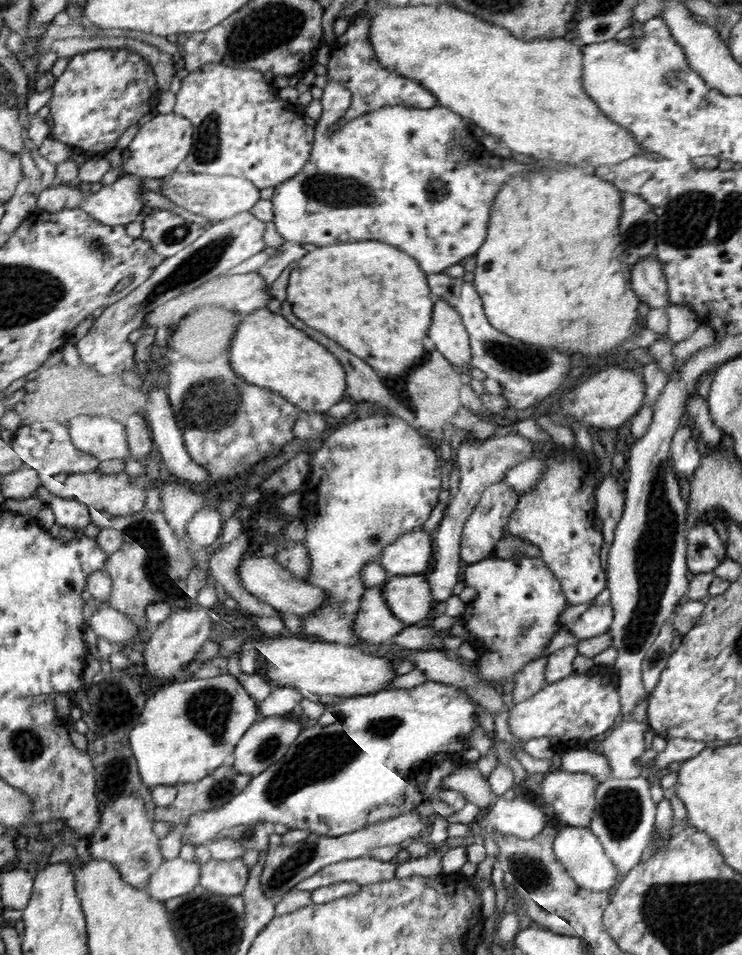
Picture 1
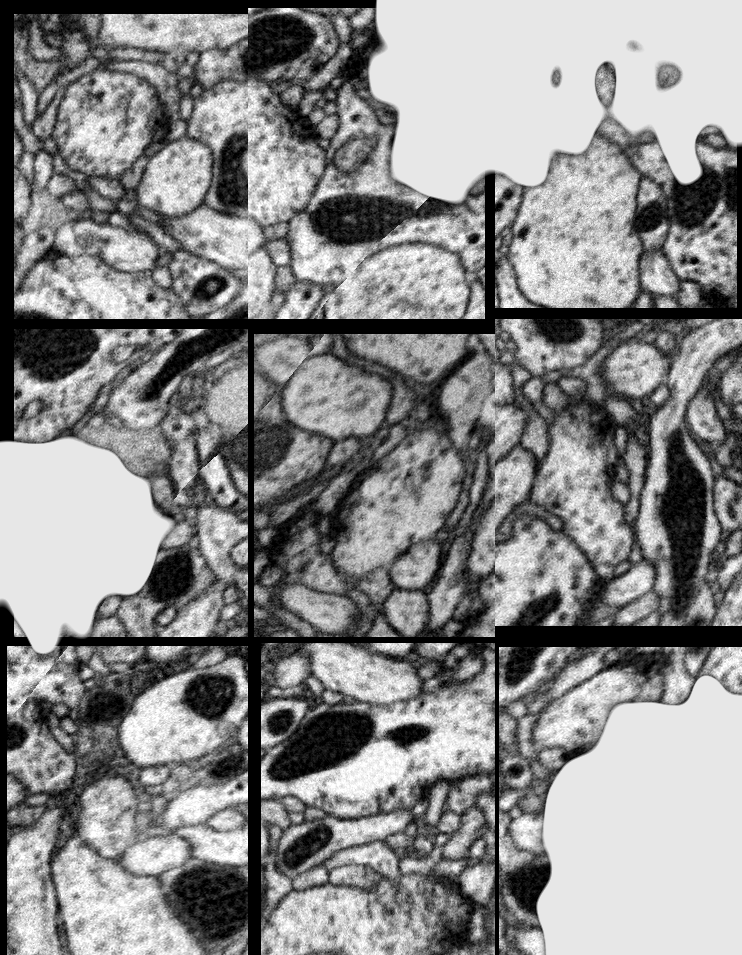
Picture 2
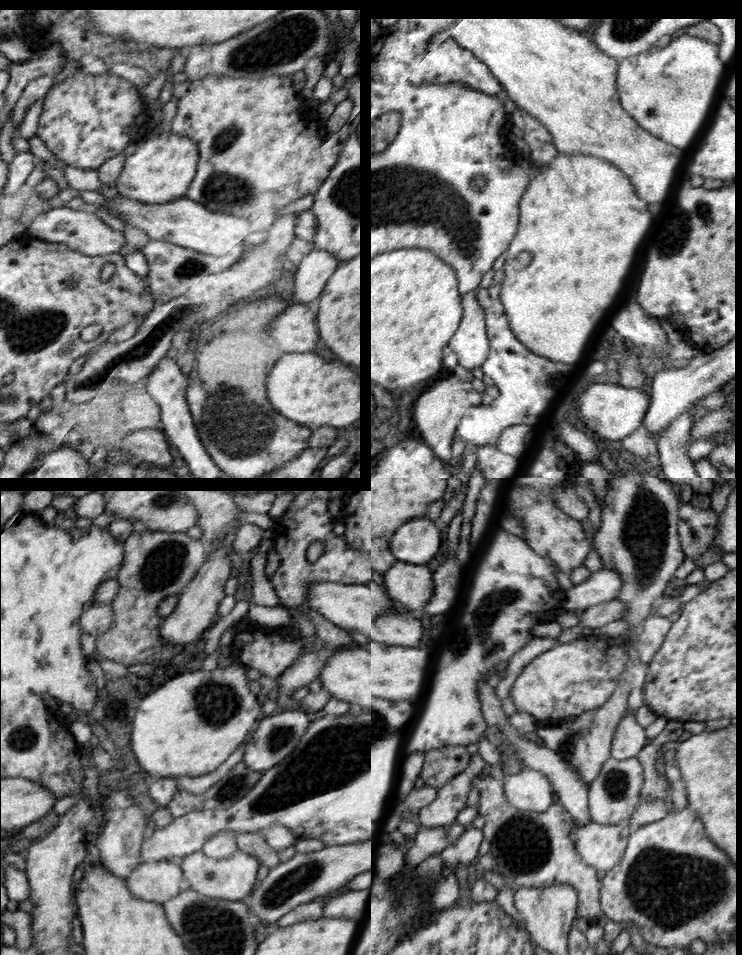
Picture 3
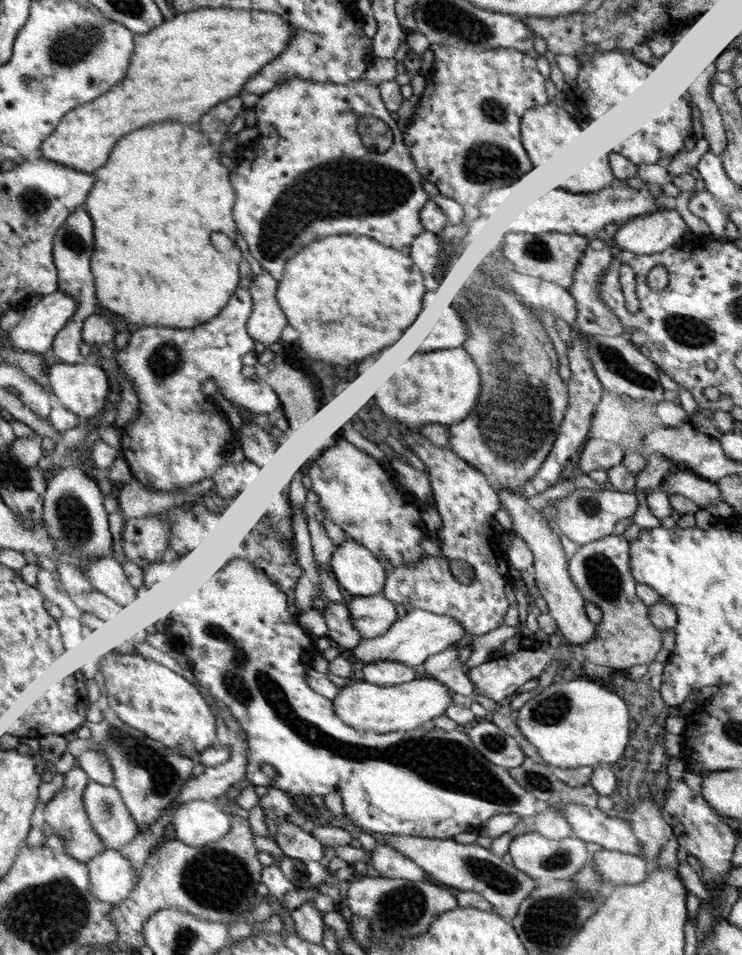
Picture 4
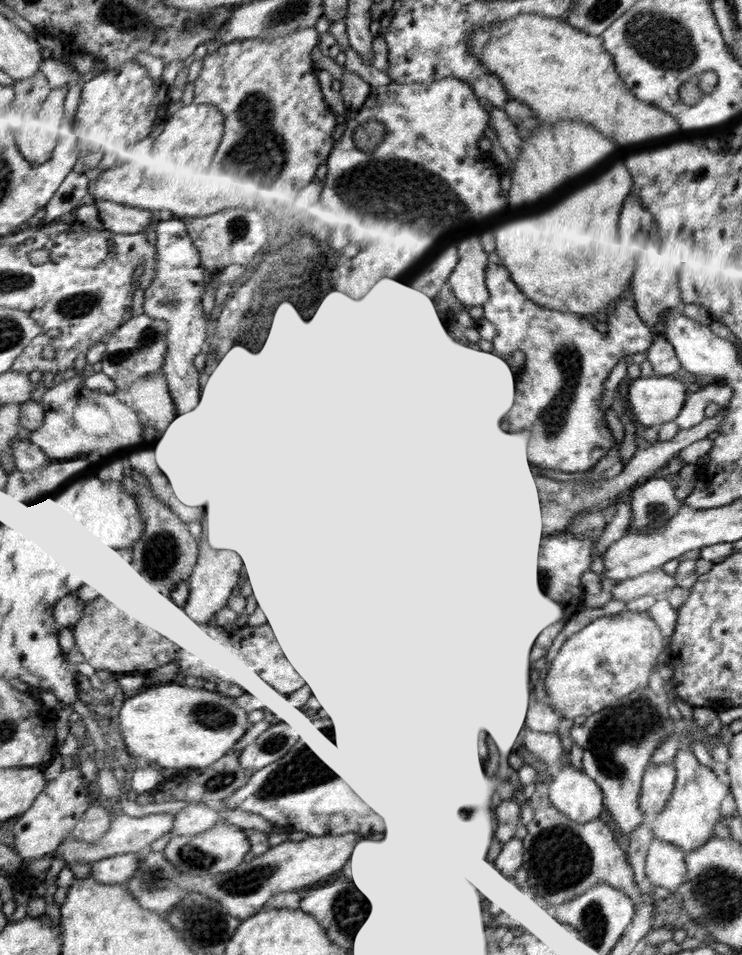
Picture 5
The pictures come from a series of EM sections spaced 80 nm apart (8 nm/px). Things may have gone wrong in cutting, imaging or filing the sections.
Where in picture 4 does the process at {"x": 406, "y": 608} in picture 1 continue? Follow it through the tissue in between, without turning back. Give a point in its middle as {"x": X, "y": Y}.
{"x": 370, "y": 615}

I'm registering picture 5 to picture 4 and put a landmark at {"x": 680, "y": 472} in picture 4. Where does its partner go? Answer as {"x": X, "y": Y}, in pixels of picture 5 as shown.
{"x": 92, "y": 454}

